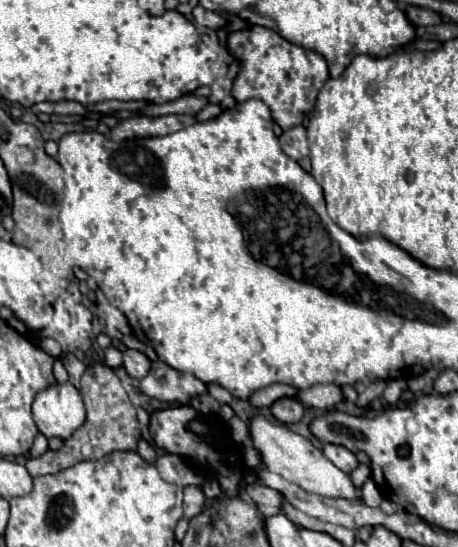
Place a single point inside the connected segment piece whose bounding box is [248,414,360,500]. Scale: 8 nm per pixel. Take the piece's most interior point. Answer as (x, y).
(284, 452)

